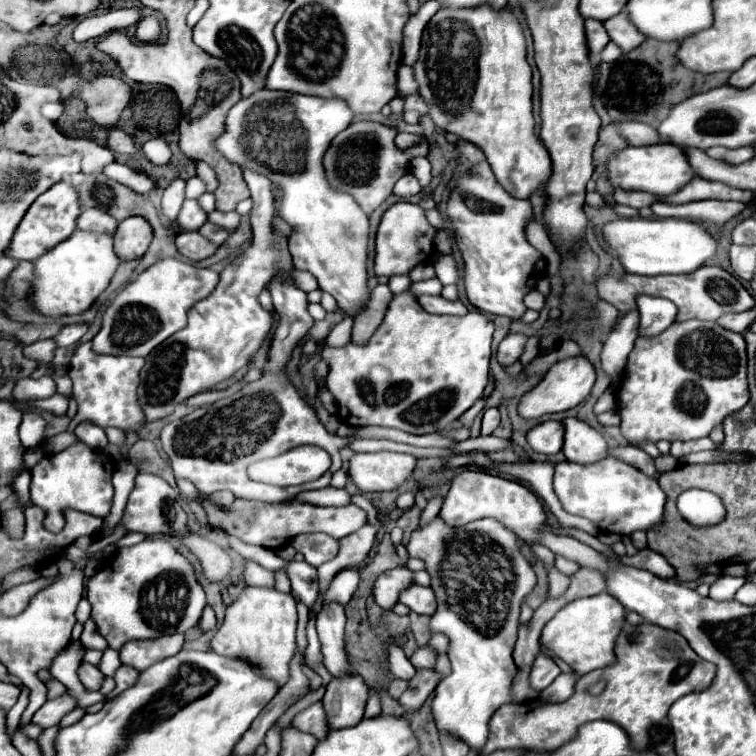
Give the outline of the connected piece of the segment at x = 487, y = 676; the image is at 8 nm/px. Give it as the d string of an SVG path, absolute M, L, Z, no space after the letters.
M437 517L427 527L413 531L405 549L409 557L425 561L427 573L431 575L431 589L437 597L437 613L431 617L431 631L445 633L451 641L447 651L451 673L433 691L433 717L437 729L439 733L461 739L475 753L481 753L483 745L487 743L493 711L497 711L501 705L513 703L511 683L517 675L517 667L511 653L517 641L521 601L535 587L535 573L517 547L517 535L513 531L507 531L507 527L503 527L503 523L495 519L479 519L467 523L465 527L449 527Z

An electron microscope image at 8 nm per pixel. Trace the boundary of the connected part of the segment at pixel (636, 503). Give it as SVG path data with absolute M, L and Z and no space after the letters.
M615 457L601 459L593 465L563 461L555 465L553 487L567 513L587 517L599 527L599 531L609 531L617 535L631 535L637 529L647 531L649 527L659 523L663 519L663 509L667 501L667 495L663 495L657 479L643 475L639 469Z

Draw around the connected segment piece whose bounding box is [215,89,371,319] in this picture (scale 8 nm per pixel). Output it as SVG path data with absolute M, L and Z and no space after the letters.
M263 89L247 99L241 99L229 111L225 121L225 133L215 141L215 145L229 161L265 173L267 177L271 177L275 185L283 189L281 217L295 227L295 233L289 237L289 251L295 269L313 273L319 281L319 287L335 297L339 309L355 319L361 311L367 309L369 295L371 295L367 285L369 219L351 195L337 193L327 185L325 171L321 165L323 153L327 151L333 137L339 131L343 131L351 121L353 121L351 109L347 107L347 103L343 103L343 99L323 99L315 95L295 95L287 91Z

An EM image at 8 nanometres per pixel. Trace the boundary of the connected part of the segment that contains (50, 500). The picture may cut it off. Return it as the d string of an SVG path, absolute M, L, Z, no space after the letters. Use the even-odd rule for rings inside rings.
M83 443L67 447L61 453L43 457L31 469L31 475L33 475L31 503L39 505L47 511L45 529L51 533L59 533L63 529L63 519L65 519L63 511L68 508L105 519L109 515L111 501L113 501L113 483L111 483L113 471L115 471L115 463L109 463L105 453L101 455L101 451L95 451ZM51 507L59 507L59 511L51 511Z

